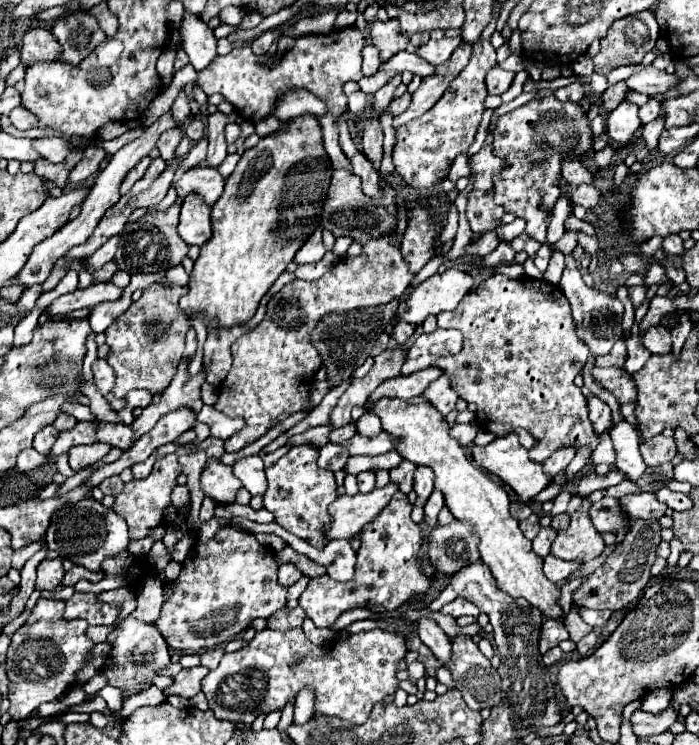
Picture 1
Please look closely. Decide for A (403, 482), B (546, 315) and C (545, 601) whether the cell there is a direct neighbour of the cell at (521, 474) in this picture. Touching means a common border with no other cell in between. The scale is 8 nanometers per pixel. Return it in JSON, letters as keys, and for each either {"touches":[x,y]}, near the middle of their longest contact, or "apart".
{"A":"apart","B":{"touches":[533,459]},"C":{"touches":[476,464]}}

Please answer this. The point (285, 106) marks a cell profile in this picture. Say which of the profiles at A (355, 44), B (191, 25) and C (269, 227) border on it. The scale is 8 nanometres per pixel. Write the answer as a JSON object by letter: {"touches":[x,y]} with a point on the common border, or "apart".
{"A":{"touches":[307,91]},"B":"apart","C":{"touches":[301,115]}}

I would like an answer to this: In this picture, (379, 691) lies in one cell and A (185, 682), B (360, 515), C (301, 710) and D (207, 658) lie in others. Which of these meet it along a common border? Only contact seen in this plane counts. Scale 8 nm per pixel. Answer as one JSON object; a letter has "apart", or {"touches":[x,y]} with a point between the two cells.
{"A":{"touches":[203,678]},"B":"apart","C":{"touches":[313,698]},"D":{"touches":[218,663]}}

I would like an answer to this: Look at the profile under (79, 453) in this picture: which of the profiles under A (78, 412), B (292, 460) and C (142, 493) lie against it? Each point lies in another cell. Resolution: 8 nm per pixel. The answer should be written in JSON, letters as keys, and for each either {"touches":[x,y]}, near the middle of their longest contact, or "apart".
{"A":"apart","B":"apart","C":"apart"}

